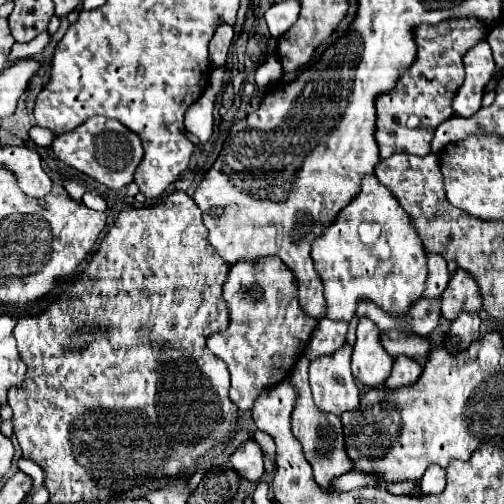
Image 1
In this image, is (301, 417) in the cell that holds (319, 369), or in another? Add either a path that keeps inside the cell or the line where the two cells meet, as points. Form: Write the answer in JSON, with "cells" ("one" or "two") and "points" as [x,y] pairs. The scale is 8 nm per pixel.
{"cells":"two","points":[[311,360],[309,366],[309,386],[311,387],[314,403],[320,411],[333,413],[340,418]]}

